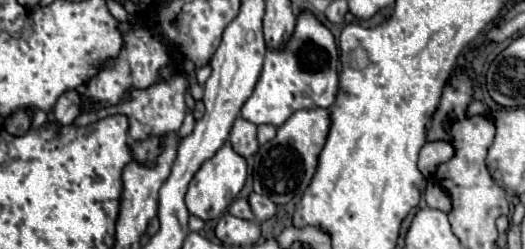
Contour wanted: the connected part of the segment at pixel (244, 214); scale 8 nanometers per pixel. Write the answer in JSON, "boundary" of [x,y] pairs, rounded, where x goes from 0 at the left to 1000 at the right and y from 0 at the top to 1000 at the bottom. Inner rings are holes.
{"boundary":[[[455,791],[440,815],[436,831],[436,855],[448,863],[448,871],[459,871],[459,880],[470,880],[470,888],[482,888],[482,855],[478,855],[478,831],[474,831],[474,807],[467,791]]]}

